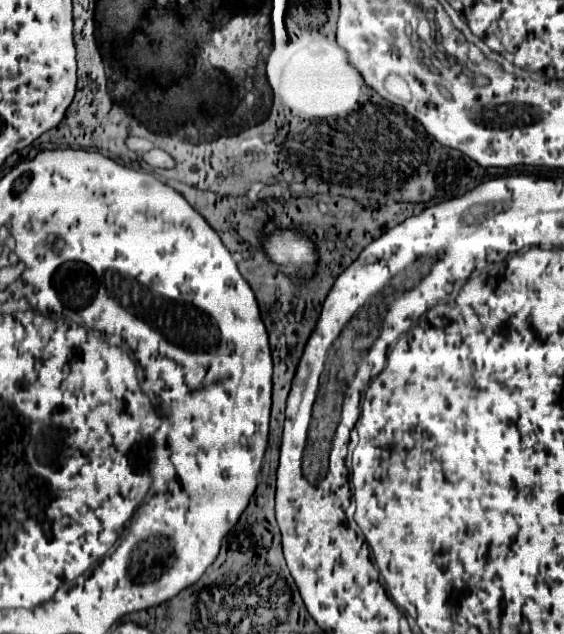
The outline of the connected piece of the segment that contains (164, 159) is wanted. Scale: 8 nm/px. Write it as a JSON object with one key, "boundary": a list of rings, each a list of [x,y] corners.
{"boundary":[[[154,148],[154,150],[146,152],[142,158],[144,158],[146,164],[156,166],[156,168],[174,168],[174,164],[176,164],[174,158],[172,158],[168,152],[160,150],[160,148]]]}

